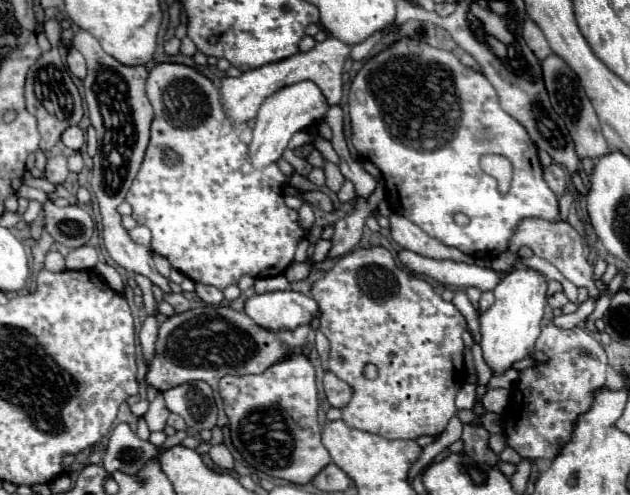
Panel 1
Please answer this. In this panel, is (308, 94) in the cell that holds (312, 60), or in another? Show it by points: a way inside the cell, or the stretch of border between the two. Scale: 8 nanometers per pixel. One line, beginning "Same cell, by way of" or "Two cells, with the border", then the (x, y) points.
Two cells, with the border (281, 89), (301, 81), (313, 81), (321, 90), (322, 96), (325, 96), (326, 104), (330, 106)

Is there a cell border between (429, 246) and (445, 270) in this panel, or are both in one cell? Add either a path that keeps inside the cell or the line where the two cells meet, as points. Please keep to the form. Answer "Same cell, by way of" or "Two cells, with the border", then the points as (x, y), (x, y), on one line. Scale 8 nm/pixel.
Two cells, with the border (400, 249), (408, 249), (413, 251), (413, 253), (417, 253), (417, 255), (422, 255), (429, 259), (474, 264)

